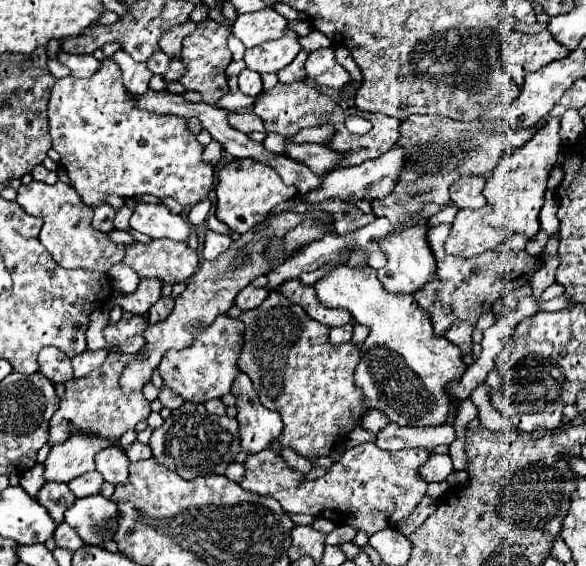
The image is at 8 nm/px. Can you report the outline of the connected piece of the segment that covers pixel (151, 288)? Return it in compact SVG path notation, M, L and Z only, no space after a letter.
M141 278L137 290L133 294L127 294L125 298L119 298L117 304L127 312L145 314L149 312L149 306L153 306L153 302L161 298L161 288L163 288L161 278Z

